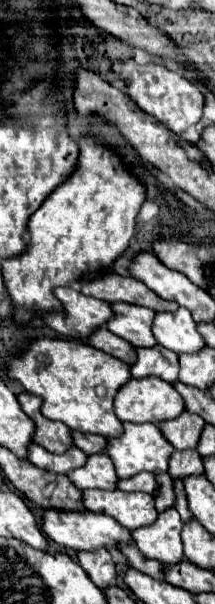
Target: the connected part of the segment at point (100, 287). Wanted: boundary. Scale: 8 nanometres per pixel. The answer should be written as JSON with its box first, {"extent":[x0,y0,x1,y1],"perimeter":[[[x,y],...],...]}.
{"extent":[81,272,179,312],"perimeter":[[[115,272],[103,274],[95,280],[81,280],[81,292],[85,296],[93,296],[105,302],[127,302],[151,308],[155,312],[175,312],[175,308],[179,308],[179,304],[174,301],[159,298],[155,292],[143,286],[143,282],[119,276]]]}

